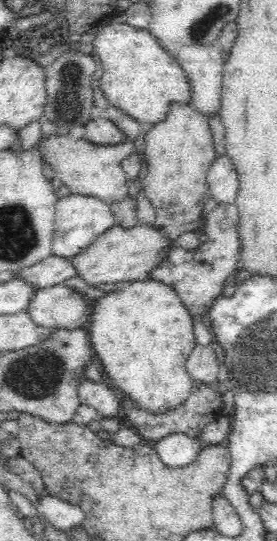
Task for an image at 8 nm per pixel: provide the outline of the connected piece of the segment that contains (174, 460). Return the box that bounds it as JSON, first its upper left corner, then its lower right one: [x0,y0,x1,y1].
[152,434,203,468]

